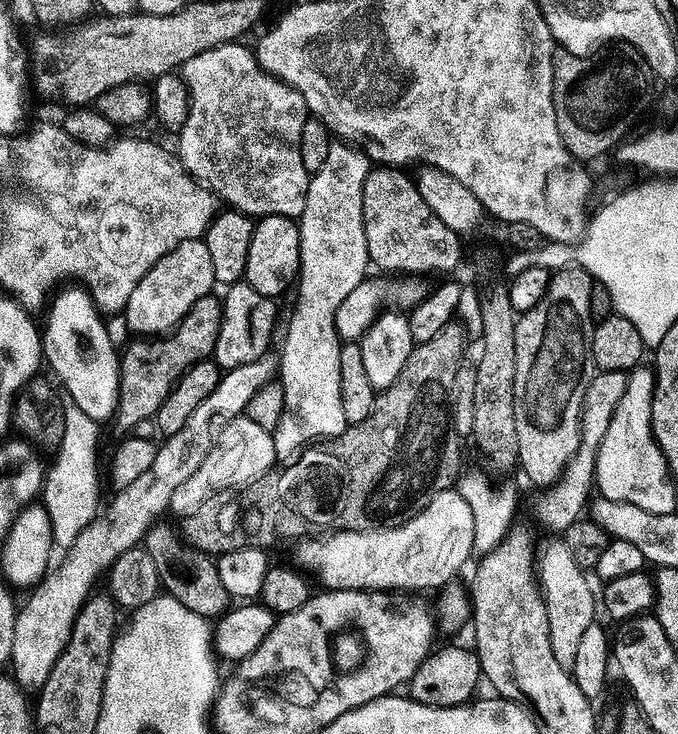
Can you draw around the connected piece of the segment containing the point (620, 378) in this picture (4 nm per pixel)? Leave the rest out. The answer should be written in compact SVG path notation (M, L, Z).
M597 371L596 377L592 379L592 385L586 394L584 413L580 419L578 454L574 454L574 458L568 463L568 469L564 471L563 478L556 485L547 489L542 495L544 497L536 504L537 510L540 511L541 522L552 532L564 534L570 530L585 515L586 509L593 499L595 465L598 462L599 448L603 444L603 439L606 438L607 430L610 429L610 422L614 420L614 414L617 413L622 398L625 397L628 377L629 373L626 372Z

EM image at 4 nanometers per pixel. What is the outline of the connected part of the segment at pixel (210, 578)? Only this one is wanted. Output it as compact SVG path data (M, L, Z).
M158 522L149 529L144 549L152 556L156 568L158 568L161 585L165 591L177 598L178 602L186 609L199 612L206 610L218 610L217 612L229 611L232 606L232 597L226 591L221 582L220 569L217 561L180 538L179 533L164 524Z

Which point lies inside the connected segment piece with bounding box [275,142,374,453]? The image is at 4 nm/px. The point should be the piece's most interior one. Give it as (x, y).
(335, 254)

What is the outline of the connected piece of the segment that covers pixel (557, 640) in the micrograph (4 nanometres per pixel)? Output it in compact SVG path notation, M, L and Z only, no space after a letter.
M564 542L552 544L538 560L538 583L544 593L544 601L548 607L550 618L550 644L554 646L554 658L558 658L558 666L569 670L582 660L586 648L588 631L597 623L598 596L592 593L588 585L585 569L580 568L572 557L570 549Z

